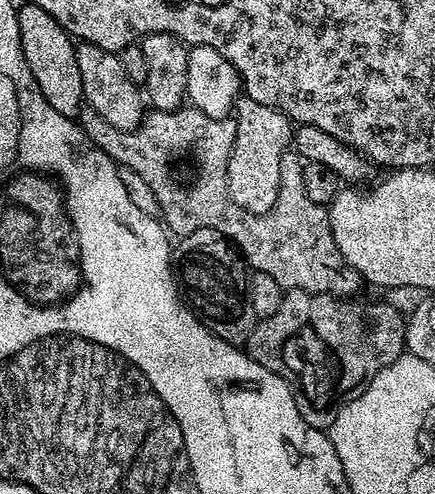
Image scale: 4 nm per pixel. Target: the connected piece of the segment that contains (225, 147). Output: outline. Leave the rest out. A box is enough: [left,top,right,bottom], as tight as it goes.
[78,105,362,297]

